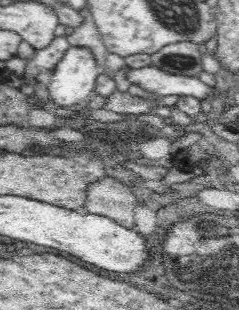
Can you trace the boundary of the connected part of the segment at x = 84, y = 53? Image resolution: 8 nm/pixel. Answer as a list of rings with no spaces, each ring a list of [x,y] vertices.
[[[70,47],[51,75],[48,84],[49,102],[59,108],[82,107],[89,100],[100,74],[89,51]]]

